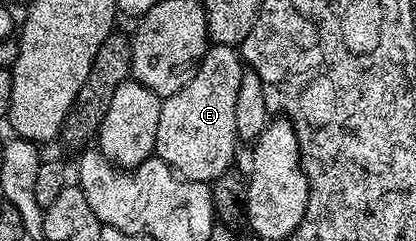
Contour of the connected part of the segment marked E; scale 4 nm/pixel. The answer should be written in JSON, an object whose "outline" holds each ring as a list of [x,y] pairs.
{"outline":[[[213,44],[202,58],[191,82],[187,82],[183,90],[162,99],[155,152],[160,159],[171,165],[174,172],[187,180],[212,182],[234,167],[233,155],[237,152],[237,136],[239,137],[235,106],[239,102],[239,90],[245,81],[246,71],[242,53],[234,45]]]}

